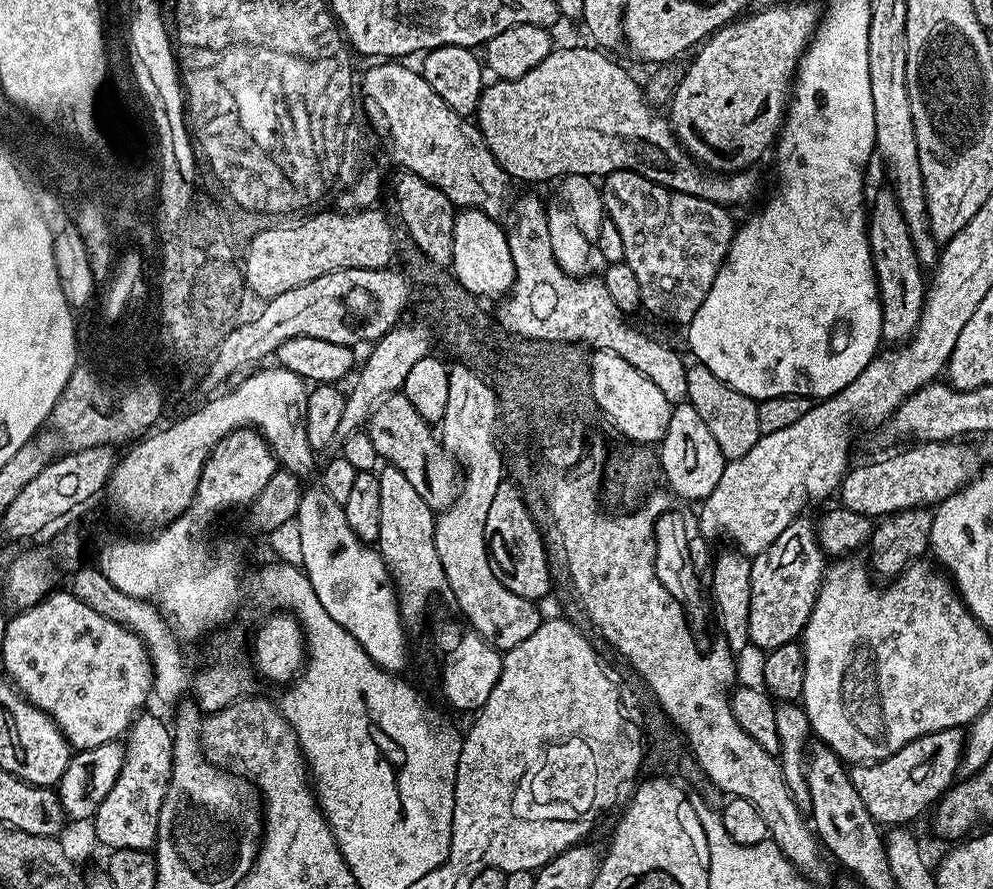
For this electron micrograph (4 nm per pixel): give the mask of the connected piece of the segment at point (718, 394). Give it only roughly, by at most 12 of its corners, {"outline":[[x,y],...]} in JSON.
{"outline":[[696,362],[687,403],[725,461],[761,438],[758,403]]}

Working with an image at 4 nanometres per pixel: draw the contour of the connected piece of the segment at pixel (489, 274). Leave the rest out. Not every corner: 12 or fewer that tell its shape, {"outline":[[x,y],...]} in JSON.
{"outline":[[457,211],[453,277],[478,298],[507,295],[516,267],[503,227]]}

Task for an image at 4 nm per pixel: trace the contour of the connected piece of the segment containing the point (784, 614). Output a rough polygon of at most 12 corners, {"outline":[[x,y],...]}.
{"outline":[[797,518],[750,570],[754,649],[807,626],[826,557]]}

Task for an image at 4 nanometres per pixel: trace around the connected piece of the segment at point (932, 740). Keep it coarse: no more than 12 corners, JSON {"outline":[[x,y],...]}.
{"outline":[[926,734],[852,781],[881,826],[908,826],[957,781],[966,736]]}

